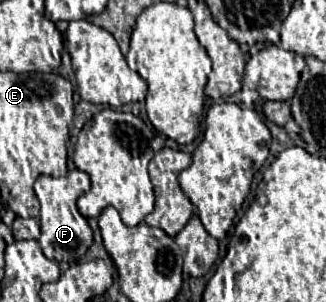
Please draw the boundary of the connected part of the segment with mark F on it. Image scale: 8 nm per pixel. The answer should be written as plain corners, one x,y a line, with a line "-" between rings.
79,169
70,170
67,177
47,177
41,175
35,181
35,193
41,201
41,237
39,245
47,259
53,259
57,263
69,263
73,265
77,259
85,255
89,245
93,243
93,233
87,223
87,219
77,211
77,197
89,190
91,181
89,175

